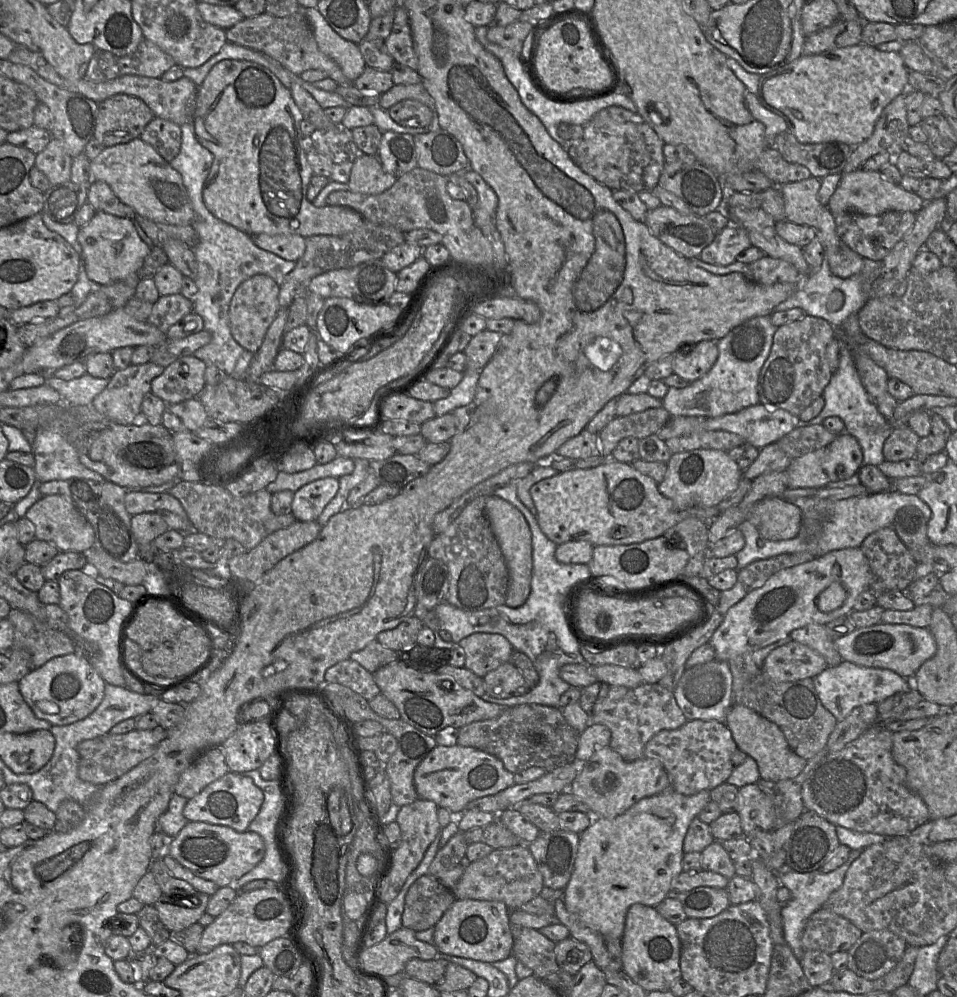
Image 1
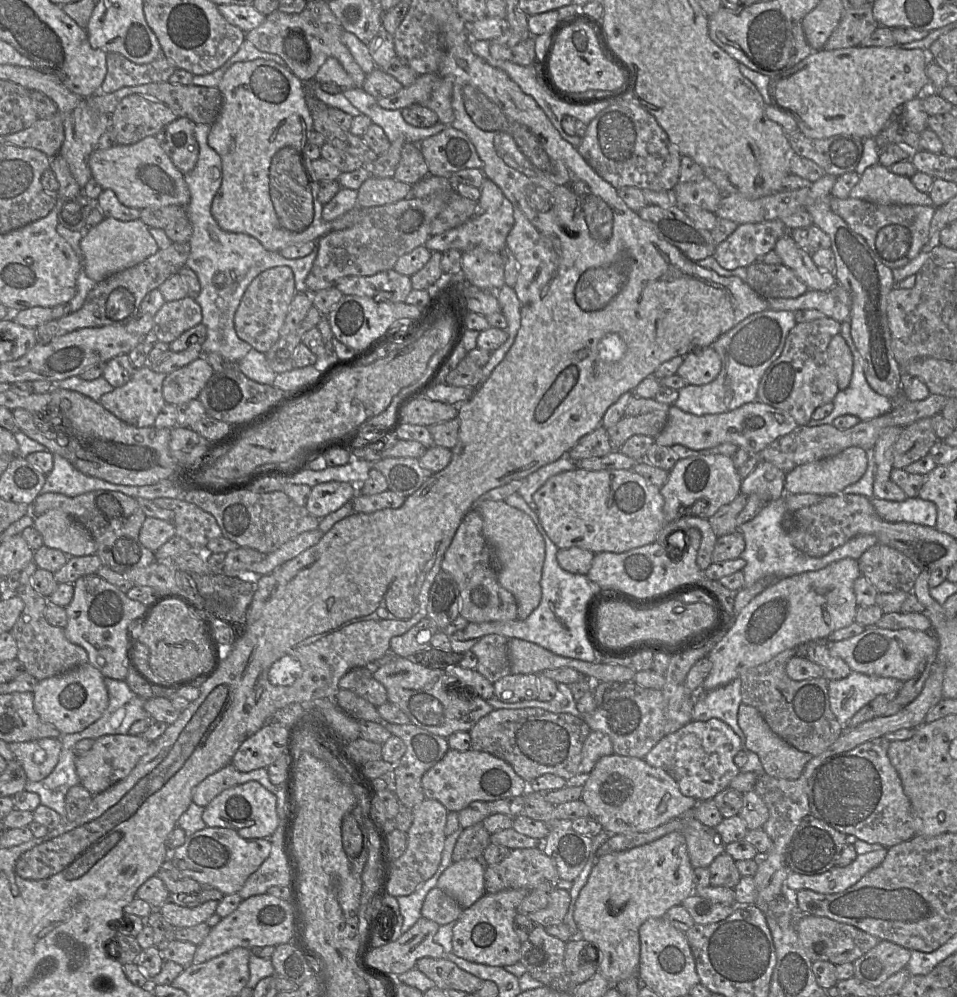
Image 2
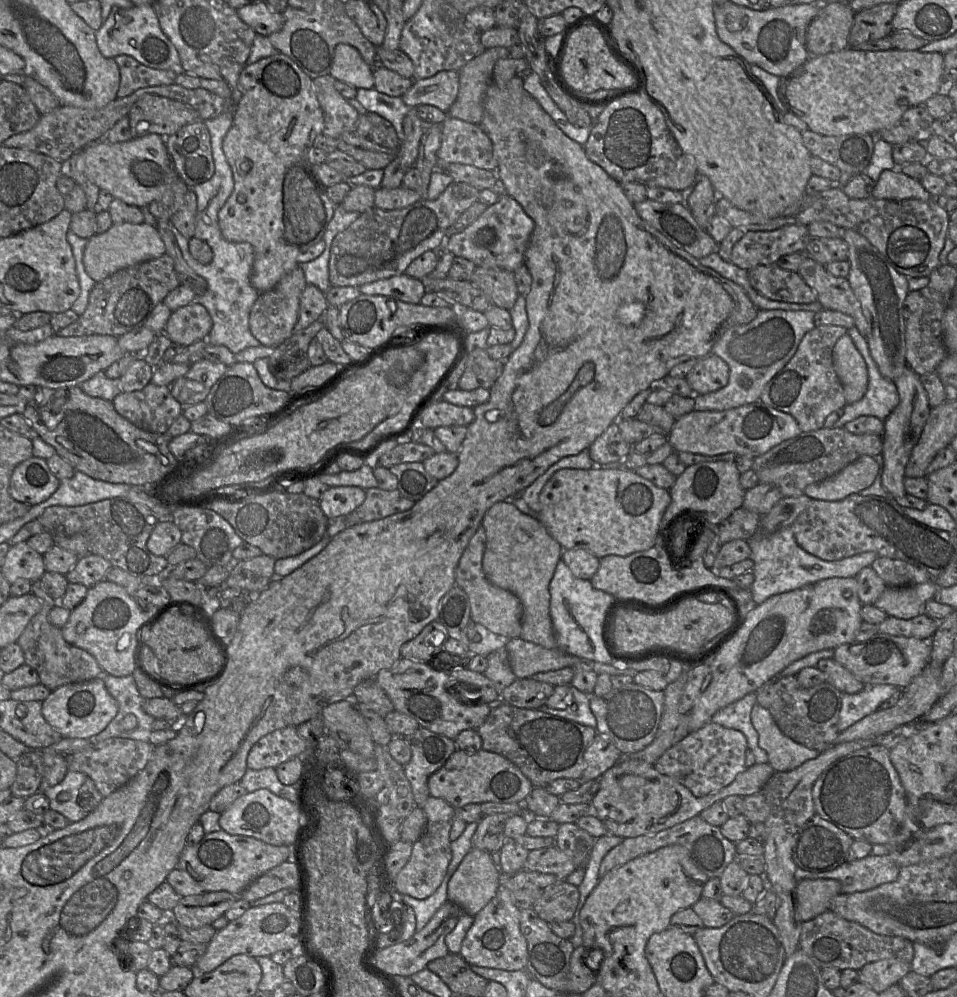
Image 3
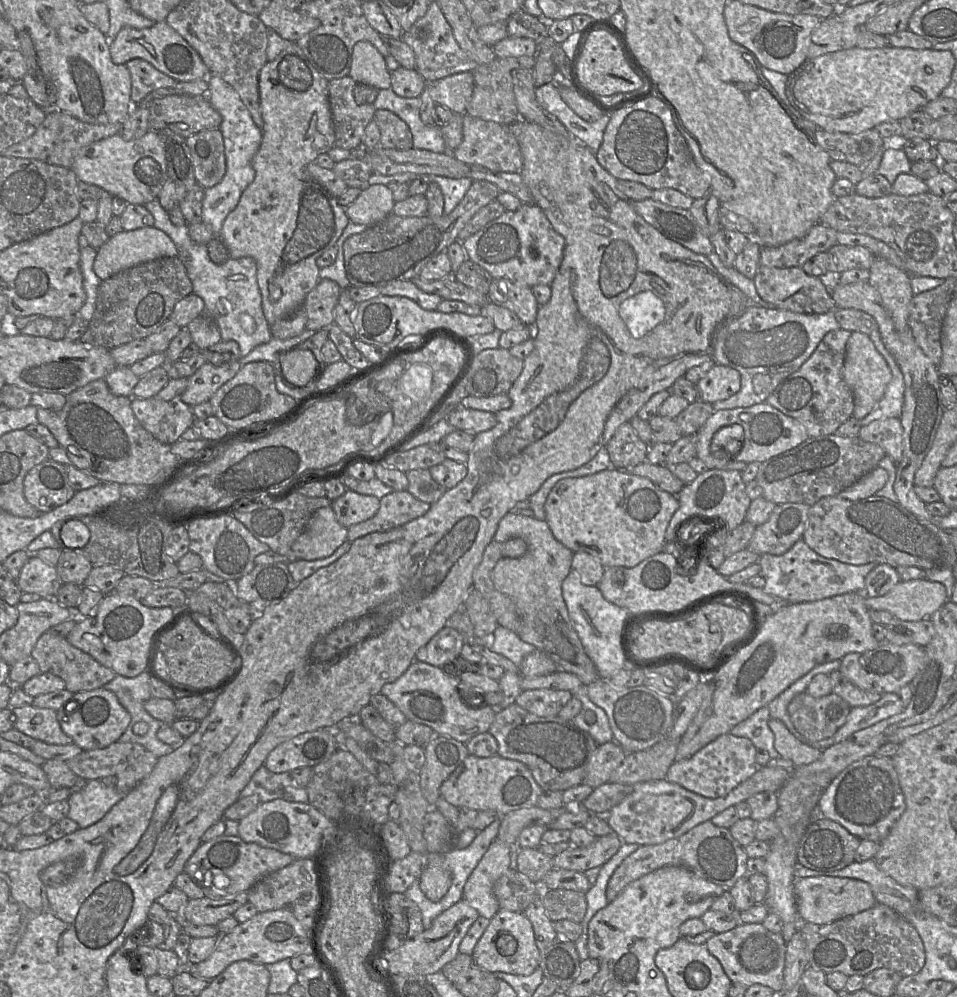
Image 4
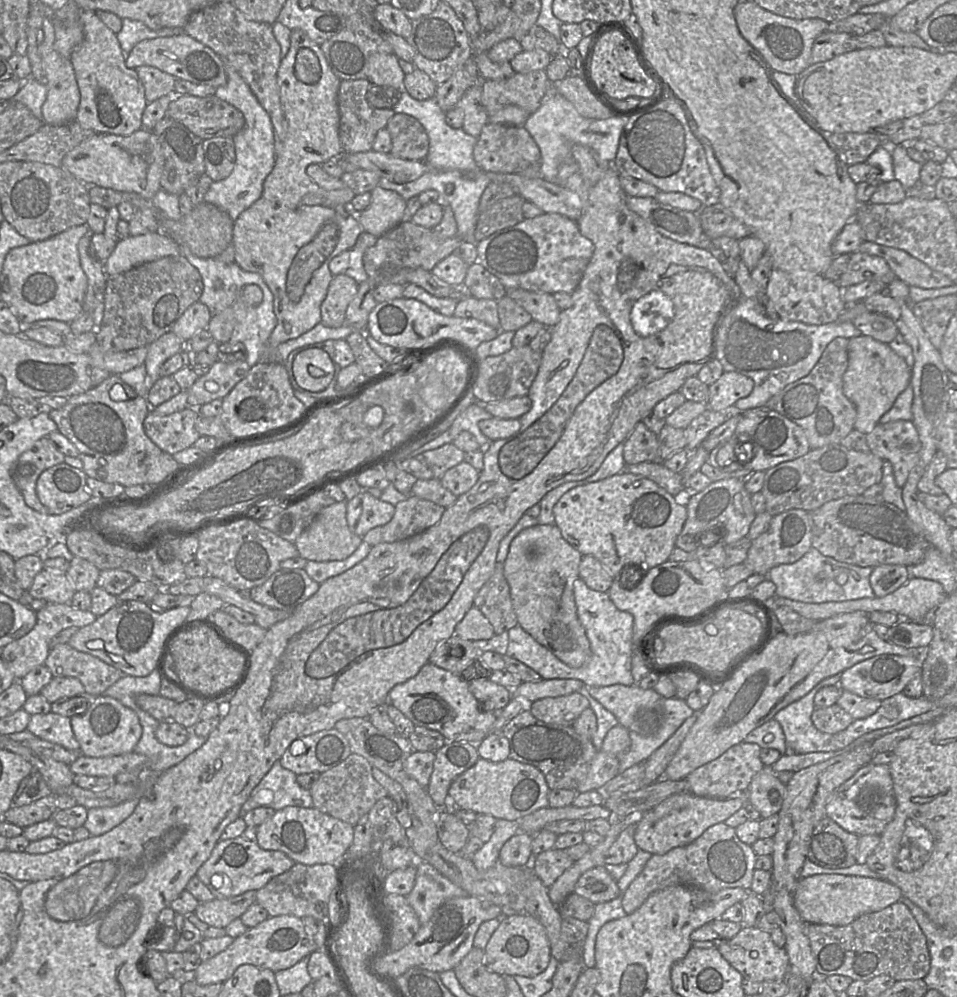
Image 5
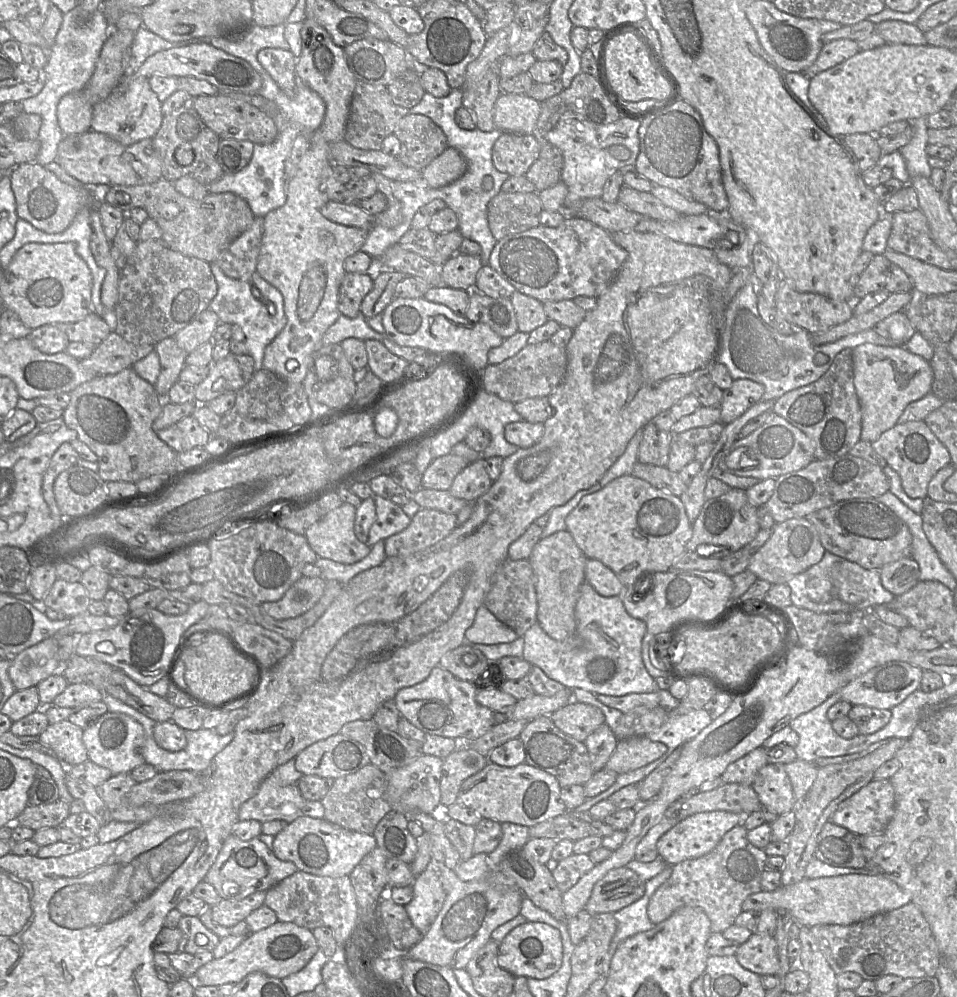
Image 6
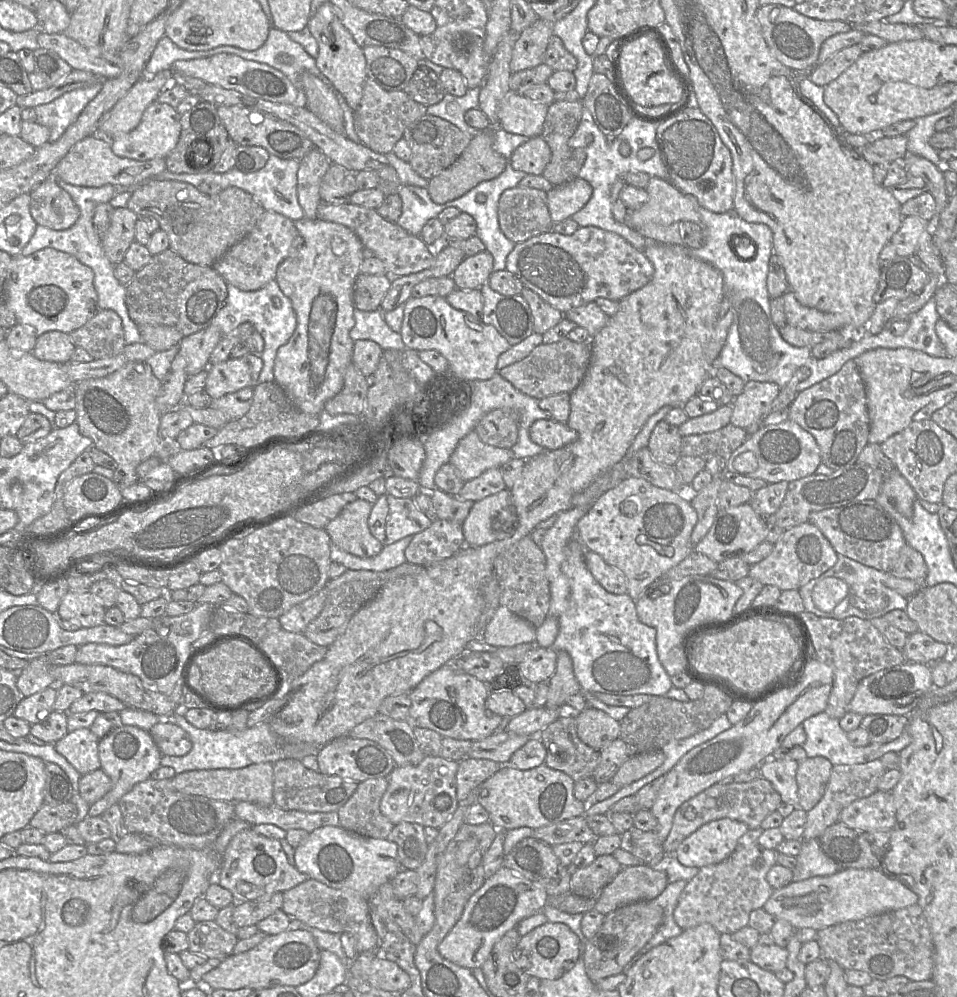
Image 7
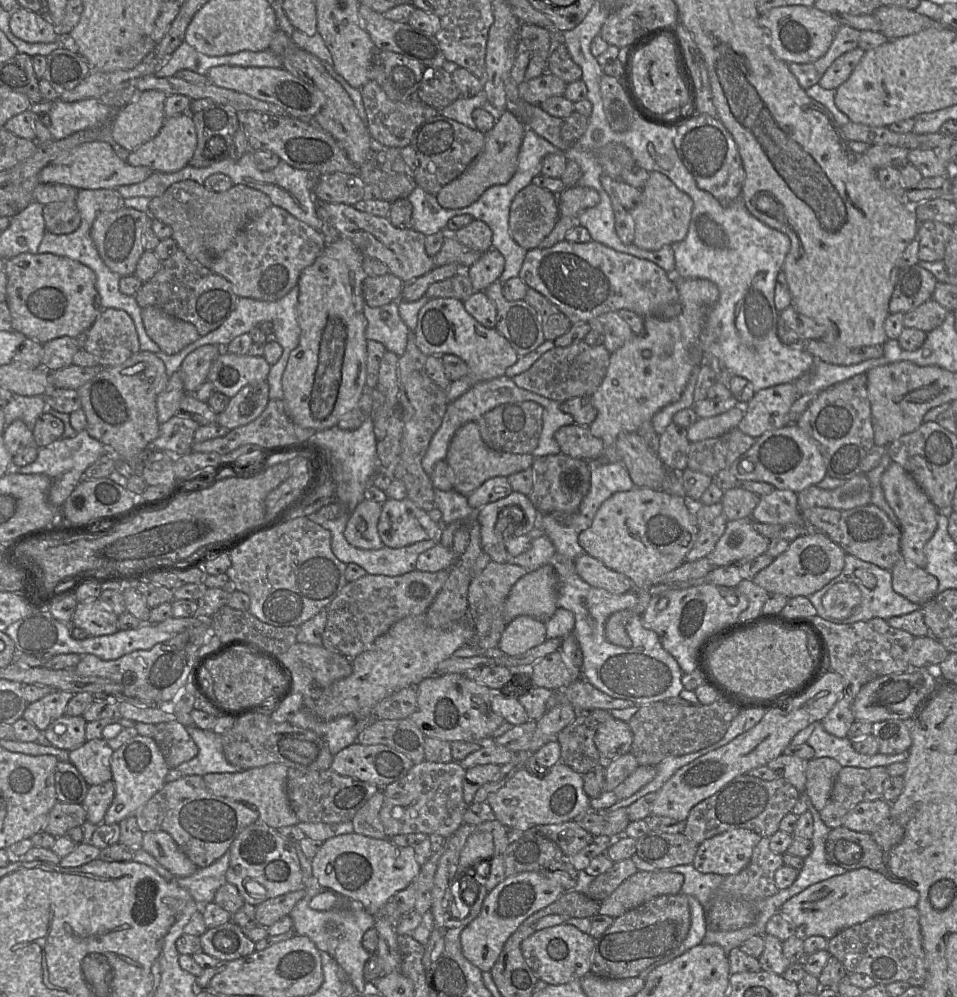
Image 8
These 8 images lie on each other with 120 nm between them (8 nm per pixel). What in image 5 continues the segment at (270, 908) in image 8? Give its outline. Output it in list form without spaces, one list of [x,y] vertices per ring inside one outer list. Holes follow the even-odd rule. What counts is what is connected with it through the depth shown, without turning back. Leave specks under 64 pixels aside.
[[[247,891],[230,898],[215,898],[207,902],[199,902],[194,914],[206,924],[225,928],[256,901],[256,891]]]

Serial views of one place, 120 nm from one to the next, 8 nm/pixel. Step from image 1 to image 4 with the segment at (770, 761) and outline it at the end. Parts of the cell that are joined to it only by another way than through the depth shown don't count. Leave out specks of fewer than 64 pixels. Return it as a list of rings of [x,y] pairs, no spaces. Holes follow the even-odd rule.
[[[771,718],[769,728],[774,734],[774,747],[780,757],[791,760],[795,767],[816,761],[822,751],[797,739],[778,719]]]

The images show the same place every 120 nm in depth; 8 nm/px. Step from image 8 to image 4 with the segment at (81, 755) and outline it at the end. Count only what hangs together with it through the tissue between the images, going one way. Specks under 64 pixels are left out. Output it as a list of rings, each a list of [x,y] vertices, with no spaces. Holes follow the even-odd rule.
[[[27,705],[14,708],[12,714],[14,728],[23,734],[48,744],[73,743],[73,740],[63,732],[53,709]]]

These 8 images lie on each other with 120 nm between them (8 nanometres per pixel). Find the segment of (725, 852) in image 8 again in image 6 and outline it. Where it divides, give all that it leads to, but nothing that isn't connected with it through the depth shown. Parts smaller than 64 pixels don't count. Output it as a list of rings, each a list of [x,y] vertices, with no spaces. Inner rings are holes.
[[[724,810],[693,814],[676,824],[658,840],[658,855],[669,865],[701,857],[713,850],[726,832],[737,825],[743,825],[747,816],[745,813]]]

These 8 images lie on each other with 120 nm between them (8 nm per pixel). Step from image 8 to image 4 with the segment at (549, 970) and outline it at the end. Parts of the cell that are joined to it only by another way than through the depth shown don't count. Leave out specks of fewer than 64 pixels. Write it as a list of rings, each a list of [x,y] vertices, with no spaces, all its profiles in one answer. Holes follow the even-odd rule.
[[[500,909],[490,919],[471,956],[479,968],[488,972],[523,976],[532,974],[540,961],[532,923],[524,913]]]

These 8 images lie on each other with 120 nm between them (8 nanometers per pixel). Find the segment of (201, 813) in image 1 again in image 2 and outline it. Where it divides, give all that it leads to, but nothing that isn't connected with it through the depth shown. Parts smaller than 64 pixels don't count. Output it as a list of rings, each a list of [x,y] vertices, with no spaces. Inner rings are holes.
[[[249,781],[224,790],[203,811],[208,827],[229,828],[245,839],[269,839],[280,824],[276,797],[256,781]]]

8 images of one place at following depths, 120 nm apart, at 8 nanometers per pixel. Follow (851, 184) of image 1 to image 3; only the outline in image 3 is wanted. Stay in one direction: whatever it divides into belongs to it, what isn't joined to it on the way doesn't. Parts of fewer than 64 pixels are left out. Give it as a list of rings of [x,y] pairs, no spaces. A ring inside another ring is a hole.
[[[898,168],[887,169],[881,172],[872,190],[877,199],[919,199],[928,201],[932,195],[916,180]]]

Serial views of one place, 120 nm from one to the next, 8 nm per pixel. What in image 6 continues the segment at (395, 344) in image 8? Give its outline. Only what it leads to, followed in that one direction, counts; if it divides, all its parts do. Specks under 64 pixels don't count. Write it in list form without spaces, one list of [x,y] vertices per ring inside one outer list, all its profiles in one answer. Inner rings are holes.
[[[343,315],[325,332],[322,338],[322,346],[330,344],[341,344],[347,338],[356,338],[363,341],[389,340],[384,334],[372,329],[362,315],[356,318],[348,318]]]

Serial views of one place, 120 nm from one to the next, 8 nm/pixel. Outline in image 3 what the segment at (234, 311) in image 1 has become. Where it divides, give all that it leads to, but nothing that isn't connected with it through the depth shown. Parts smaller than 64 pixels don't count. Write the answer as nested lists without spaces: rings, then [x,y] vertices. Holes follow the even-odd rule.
[[[297,267],[284,275],[274,288],[259,293],[249,315],[249,328],[262,346],[277,347],[293,335],[300,298],[307,285],[303,270]]]

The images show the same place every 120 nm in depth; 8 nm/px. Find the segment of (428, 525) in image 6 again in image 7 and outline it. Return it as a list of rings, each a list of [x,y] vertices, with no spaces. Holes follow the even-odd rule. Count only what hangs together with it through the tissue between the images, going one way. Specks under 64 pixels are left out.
[[[436,518],[427,529],[412,536],[405,549],[406,562],[429,566],[450,558],[465,545],[461,525]]]

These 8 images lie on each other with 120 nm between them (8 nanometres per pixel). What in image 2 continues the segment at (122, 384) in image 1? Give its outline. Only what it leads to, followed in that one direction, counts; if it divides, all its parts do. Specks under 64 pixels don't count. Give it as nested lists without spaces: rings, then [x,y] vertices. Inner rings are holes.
[[[143,366],[135,370],[126,384],[102,395],[99,402],[106,410],[129,425],[135,427],[155,426],[157,415],[166,405],[162,392],[165,377],[164,373],[155,372],[150,366]]]

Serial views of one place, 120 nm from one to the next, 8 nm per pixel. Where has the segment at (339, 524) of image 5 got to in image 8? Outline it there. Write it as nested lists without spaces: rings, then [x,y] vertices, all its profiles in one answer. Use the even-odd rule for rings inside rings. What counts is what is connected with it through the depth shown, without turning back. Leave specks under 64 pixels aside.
[[[364,499],[351,513],[344,536],[352,546],[360,549],[381,549],[385,545],[378,533],[382,504]]]

